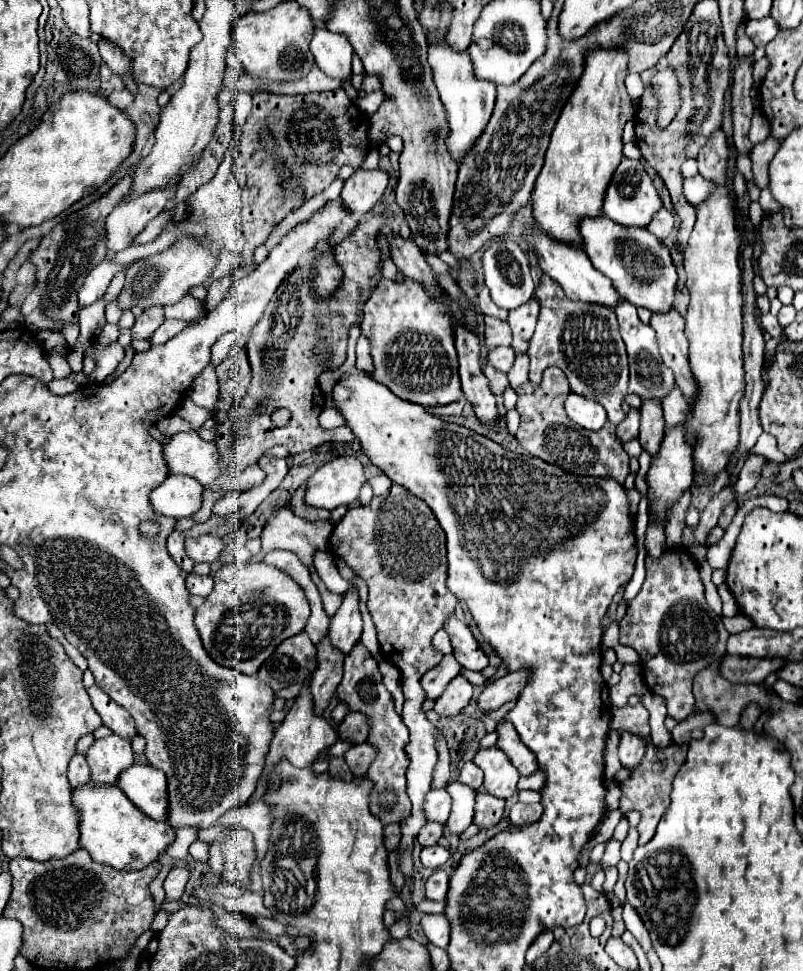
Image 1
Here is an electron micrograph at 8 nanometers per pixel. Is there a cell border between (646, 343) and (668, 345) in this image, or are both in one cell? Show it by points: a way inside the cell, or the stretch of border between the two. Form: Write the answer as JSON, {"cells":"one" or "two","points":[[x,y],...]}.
{"cells":"two","points":[[650,325],[655,330],[658,348],[663,363],[665,363],[667,367],[670,367],[670,370],[673,370],[676,386]]}

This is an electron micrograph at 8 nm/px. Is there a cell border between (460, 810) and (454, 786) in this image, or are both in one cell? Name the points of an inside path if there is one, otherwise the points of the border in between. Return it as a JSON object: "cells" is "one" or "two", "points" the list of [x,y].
{"cells":"one","points":[[461,798]]}

